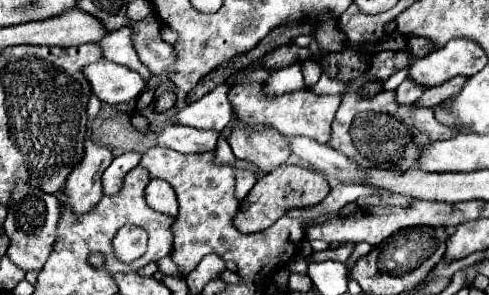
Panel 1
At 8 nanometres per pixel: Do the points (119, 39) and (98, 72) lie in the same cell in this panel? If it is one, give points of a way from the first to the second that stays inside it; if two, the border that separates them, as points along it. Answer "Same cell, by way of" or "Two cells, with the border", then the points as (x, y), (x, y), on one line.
Two cells, with the border (105, 59), (117, 62), (118, 64), (127, 66), (128, 68), (135, 70), (136, 72), (138, 72), (138, 74), (141, 74), (142, 78), (147, 82)

